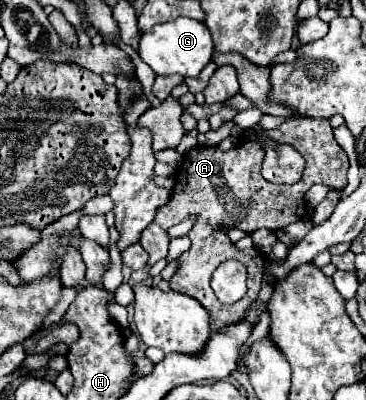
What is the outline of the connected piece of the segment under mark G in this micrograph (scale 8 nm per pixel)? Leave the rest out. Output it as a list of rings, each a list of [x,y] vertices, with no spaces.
[[[176,17],[166,23],[154,25],[150,31],[146,31],[140,39],[138,55],[144,63],[152,67],[156,75],[172,75],[178,73],[182,77],[198,77],[200,71],[210,63],[214,53],[214,41],[210,35],[210,29],[206,23],[190,19],[190,17]]]

